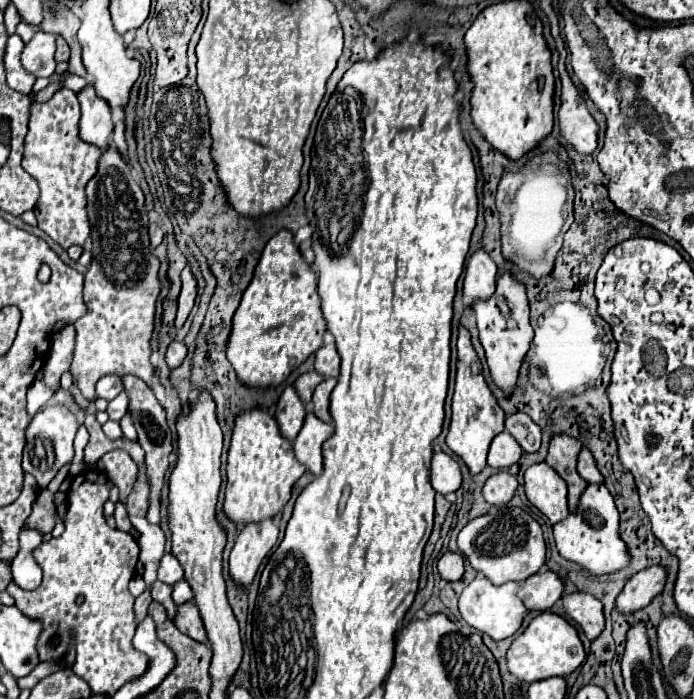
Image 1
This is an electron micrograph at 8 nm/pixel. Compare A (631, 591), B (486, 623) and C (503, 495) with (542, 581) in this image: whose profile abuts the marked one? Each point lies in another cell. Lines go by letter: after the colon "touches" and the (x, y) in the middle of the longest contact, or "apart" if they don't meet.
A: apart
B: touches (520, 598)
C: apart

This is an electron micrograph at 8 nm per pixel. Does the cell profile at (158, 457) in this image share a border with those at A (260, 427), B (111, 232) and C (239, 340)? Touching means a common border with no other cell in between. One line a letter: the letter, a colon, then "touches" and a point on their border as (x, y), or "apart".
A: apart
B: touches (138, 377)
C: apart

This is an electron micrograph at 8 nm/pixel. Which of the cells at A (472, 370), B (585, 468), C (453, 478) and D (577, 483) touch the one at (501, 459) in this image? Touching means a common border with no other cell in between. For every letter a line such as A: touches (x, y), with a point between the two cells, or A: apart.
A: touches (489, 446)
B: apart
C: apart
D: apart

